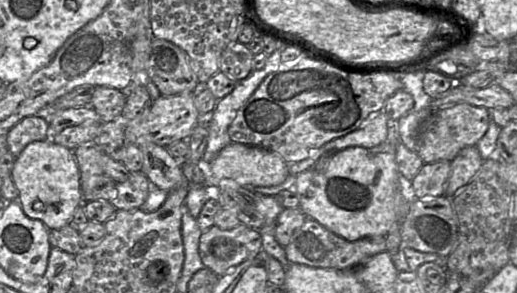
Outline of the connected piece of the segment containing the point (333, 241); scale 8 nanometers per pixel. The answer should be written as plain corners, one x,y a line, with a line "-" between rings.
307,218
304,224
295,230
285,248
290,263
304,264
318,268
348,269
362,264
374,255
386,251
385,236
366,237
357,241
347,241
329,231
316,220

